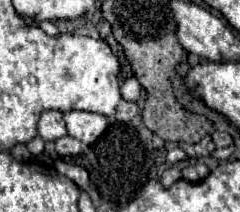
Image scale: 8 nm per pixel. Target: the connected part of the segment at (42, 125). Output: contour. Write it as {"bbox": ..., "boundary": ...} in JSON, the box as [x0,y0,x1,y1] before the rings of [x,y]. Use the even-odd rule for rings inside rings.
{"bbox":[39,110,67,140],"boundary":[[[47,110],[41,114],[39,118],[39,136],[43,140],[59,140],[67,134],[67,128],[65,128],[65,120],[63,120],[63,114],[57,112],[57,110]]]}

